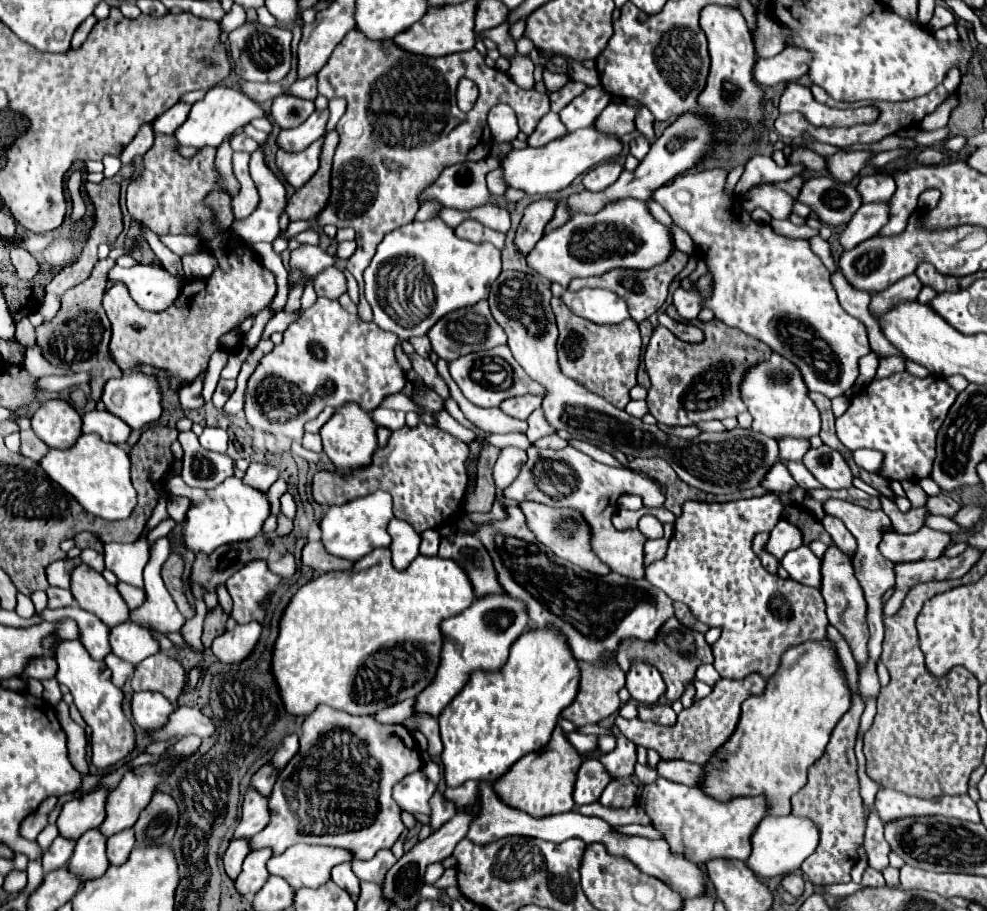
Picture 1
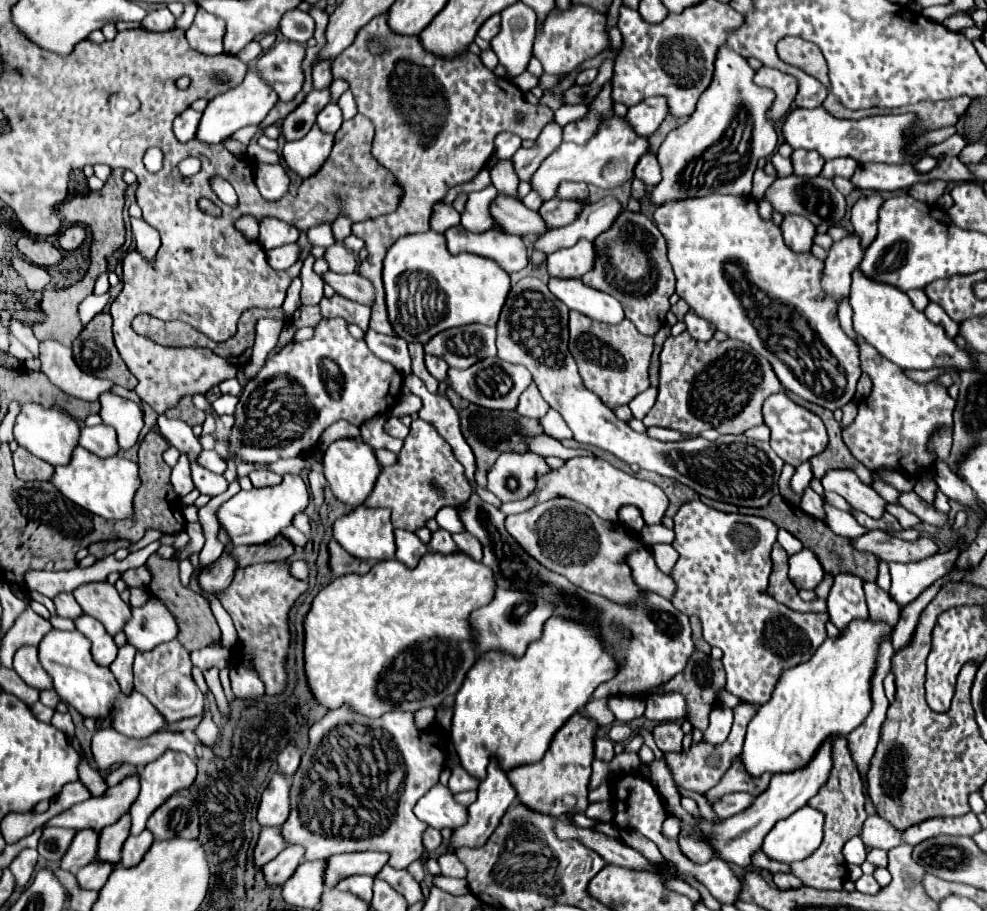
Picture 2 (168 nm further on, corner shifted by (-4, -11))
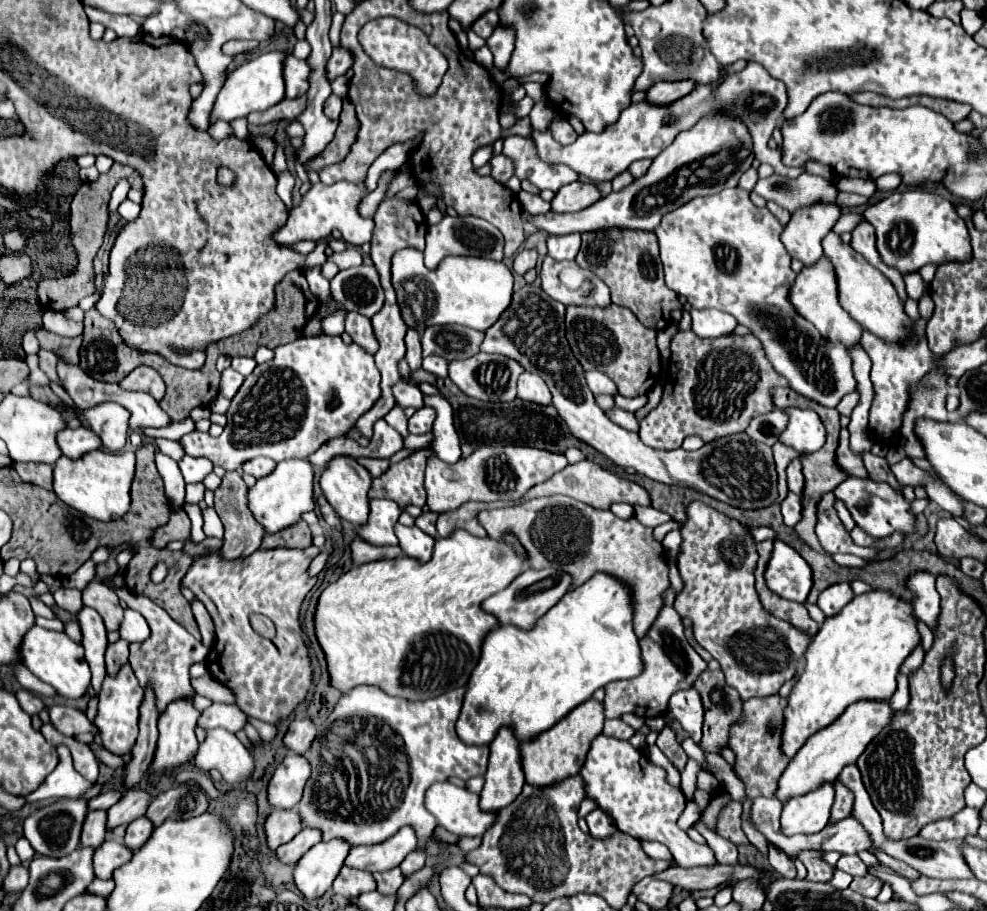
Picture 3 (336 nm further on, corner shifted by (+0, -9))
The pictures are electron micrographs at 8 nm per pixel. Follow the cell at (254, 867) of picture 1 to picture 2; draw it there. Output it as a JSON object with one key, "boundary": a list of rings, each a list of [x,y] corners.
{"boundary":[[[286,846],[274,860],[270,860],[268,864],[262,866],[264,880],[268,884],[282,886],[294,874],[296,866],[302,860],[302,854],[304,854],[302,846]]]}

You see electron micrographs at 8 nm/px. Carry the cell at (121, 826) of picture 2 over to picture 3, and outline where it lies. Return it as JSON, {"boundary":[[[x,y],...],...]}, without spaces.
{"boundary":[[[130,788],[110,810],[108,810],[108,828],[128,824],[130,820],[144,816],[150,804],[150,794],[142,788]]]}

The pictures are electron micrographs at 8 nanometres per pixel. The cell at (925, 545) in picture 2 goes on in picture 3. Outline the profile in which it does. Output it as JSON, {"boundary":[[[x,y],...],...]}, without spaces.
{"boundary":[[[826,492],[816,506],[816,516],[818,516],[816,534],[818,534],[822,548],[828,554],[844,552],[844,554],[854,554],[860,558],[874,558],[876,556],[874,548],[862,548],[852,542],[850,534],[844,530],[844,524],[840,522],[840,518],[836,514],[834,500],[836,500],[836,496],[832,492]]]}

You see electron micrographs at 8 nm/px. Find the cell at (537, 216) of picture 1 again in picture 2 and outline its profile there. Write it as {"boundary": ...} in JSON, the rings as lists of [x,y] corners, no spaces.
{"boundary":[[[552,198],[548,202],[544,202],[540,206],[540,216],[544,218],[544,222],[548,222],[548,230],[566,226],[568,222],[572,222],[578,212],[580,212],[582,204],[578,200],[564,200],[564,198]]]}

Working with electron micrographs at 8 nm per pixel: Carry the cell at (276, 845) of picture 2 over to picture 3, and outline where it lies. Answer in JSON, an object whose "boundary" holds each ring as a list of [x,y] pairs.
{"boundary":[[[272,810],[264,830],[270,850],[276,850],[280,844],[290,842],[302,830],[300,814],[296,810]]]}

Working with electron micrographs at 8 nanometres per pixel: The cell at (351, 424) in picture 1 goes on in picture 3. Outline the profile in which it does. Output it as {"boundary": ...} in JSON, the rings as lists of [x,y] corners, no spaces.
{"boundary":[[[344,456],[334,458],[320,478],[324,496],[332,504],[334,512],[354,526],[362,526],[368,520],[370,484],[370,472],[354,458]]]}

